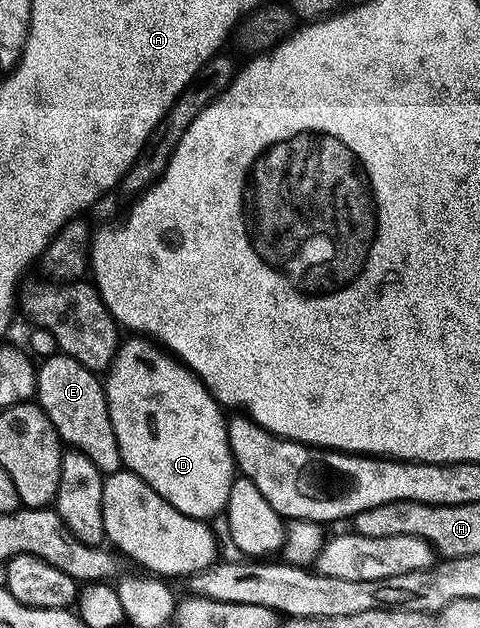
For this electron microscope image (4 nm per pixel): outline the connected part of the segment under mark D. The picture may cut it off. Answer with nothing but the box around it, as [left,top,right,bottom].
[103,338,238,521]

